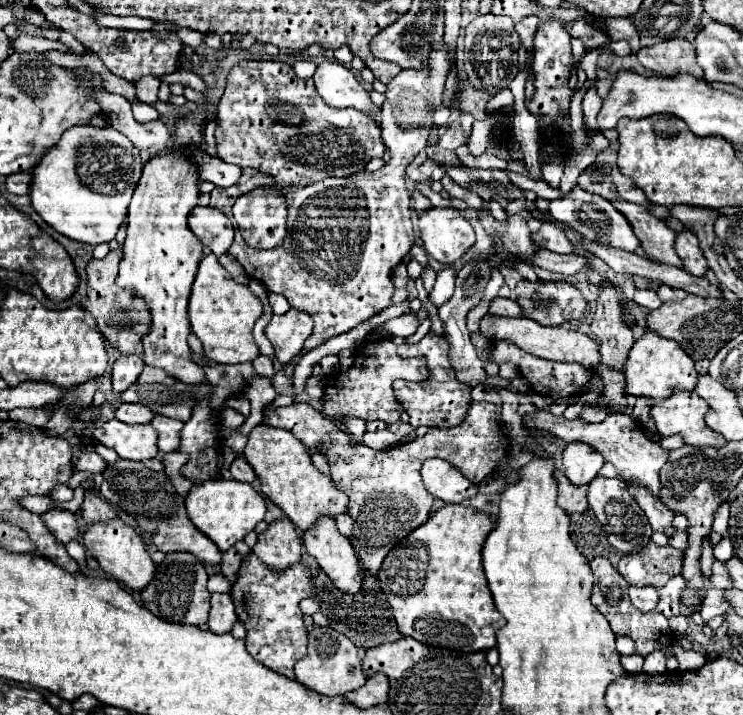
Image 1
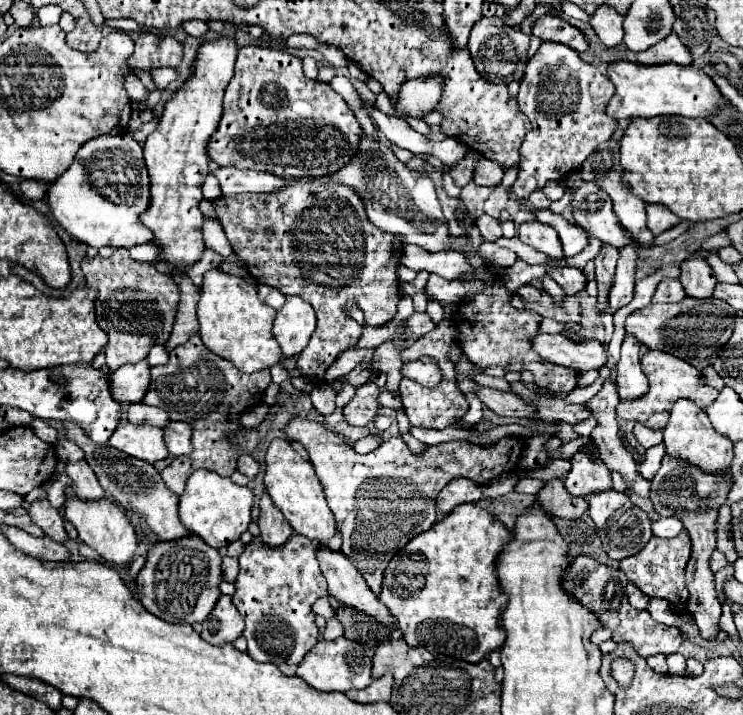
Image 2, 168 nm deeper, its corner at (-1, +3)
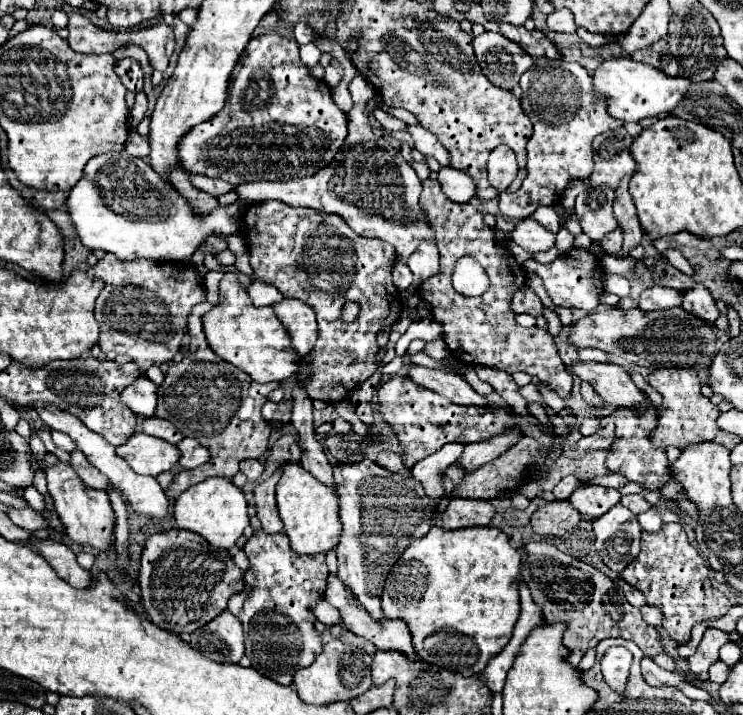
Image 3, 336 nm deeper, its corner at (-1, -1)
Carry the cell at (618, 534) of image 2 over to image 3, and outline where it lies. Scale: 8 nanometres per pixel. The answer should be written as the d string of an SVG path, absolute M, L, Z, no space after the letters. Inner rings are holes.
M620 503L594 519L594 533L600 559L618 573L640 553L642 527L636 513Z

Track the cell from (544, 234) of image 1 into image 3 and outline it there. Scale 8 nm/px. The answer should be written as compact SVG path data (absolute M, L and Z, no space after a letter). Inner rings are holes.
M524 219L518 221L516 229L512 231L512 239L526 251L530 253L540 253L540 251L548 251L554 247L556 235L548 229L544 229L540 223L532 221L532 219Z

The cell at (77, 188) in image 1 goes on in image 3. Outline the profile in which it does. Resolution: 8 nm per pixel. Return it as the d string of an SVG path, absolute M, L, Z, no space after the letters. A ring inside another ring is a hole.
M126 151L104 153L90 159L82 179L70 189L66 199L66 209L82 243L90 251L102 249L122 261L138 257L182 261L190 257L210 233L238 233L242 225L242 207L244 203L236 201L214 209L200 221L178 191L170 191L144 159L132 157Z

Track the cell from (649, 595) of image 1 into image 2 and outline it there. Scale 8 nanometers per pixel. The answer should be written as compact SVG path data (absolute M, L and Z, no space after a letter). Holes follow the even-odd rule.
M628 583L628 599L630 599L630 605L636 609L646 609L648 601L650 601L650 597L642 595L642 591L638 591L638 587L634 583Z

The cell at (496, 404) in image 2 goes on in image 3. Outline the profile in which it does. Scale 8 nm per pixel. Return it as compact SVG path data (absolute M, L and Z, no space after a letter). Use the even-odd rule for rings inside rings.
M412 365L408 371L410 379L420 383L426 389L432 389L436 393L440 393L442 397L450 399L452 403L458 405L478 405L478 407L486 407L486 397L480 395L476 389L470 387L470 383L456 373L448 373L448 371L434 371L434 369L426 369L426 367L418 367Z

